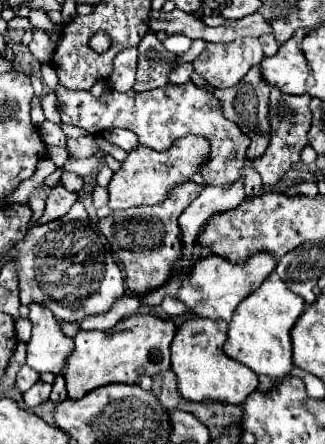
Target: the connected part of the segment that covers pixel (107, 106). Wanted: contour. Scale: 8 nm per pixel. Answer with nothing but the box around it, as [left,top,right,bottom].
[55,81,249,187]

